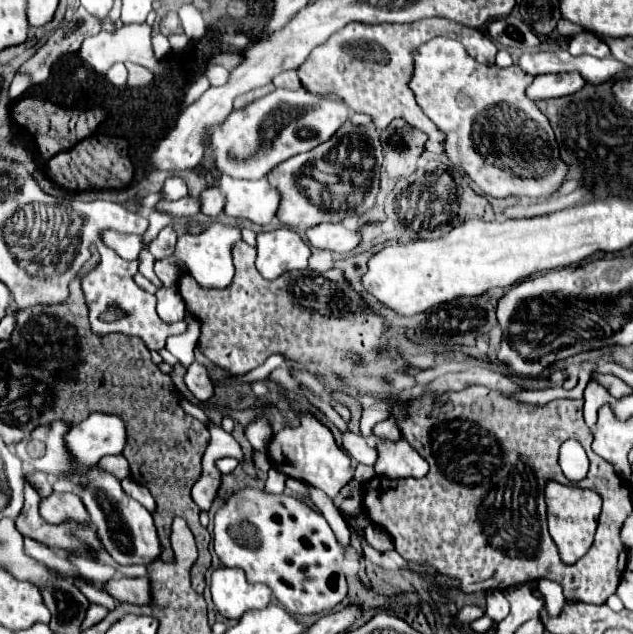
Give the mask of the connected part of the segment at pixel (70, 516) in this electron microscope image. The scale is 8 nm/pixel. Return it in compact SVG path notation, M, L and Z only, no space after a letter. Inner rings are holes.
M52 493L50 497L42 499L40 515L52 525L60 525L68 521L90 523L86 507L82 505L80 497L74 493Z

